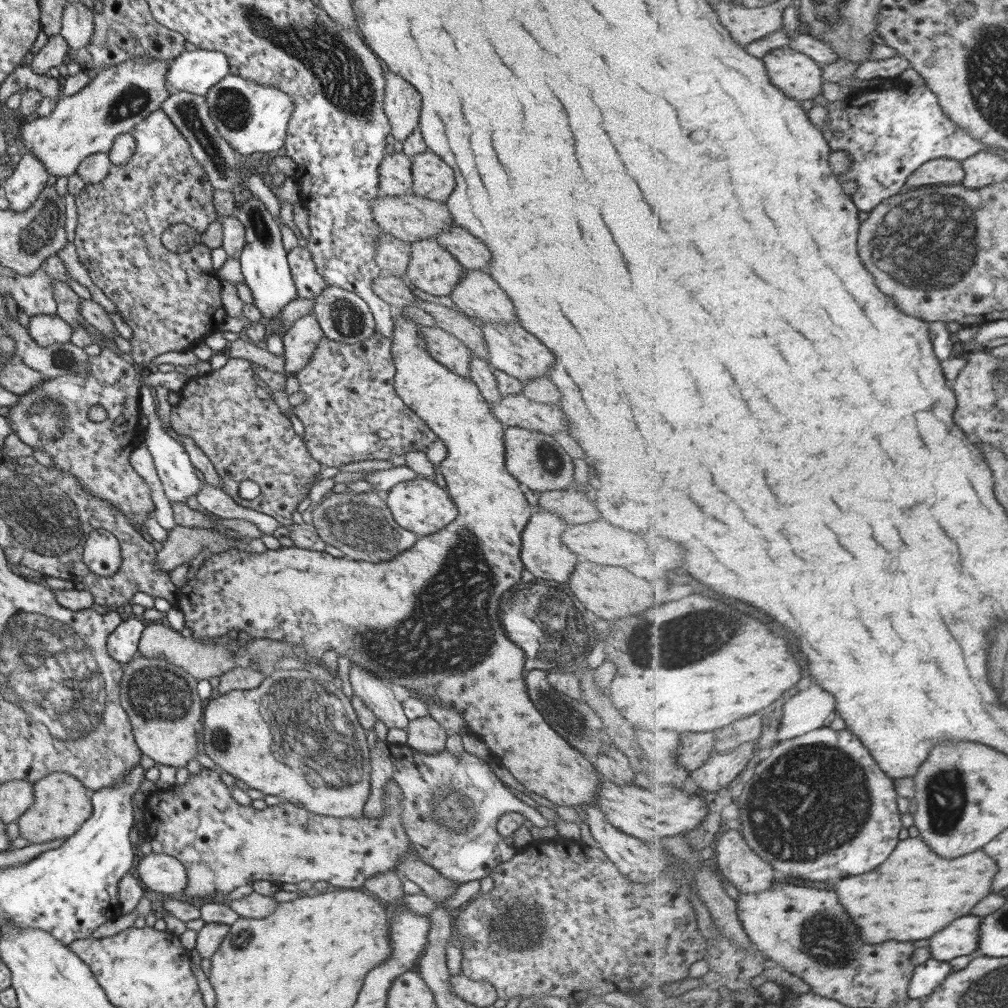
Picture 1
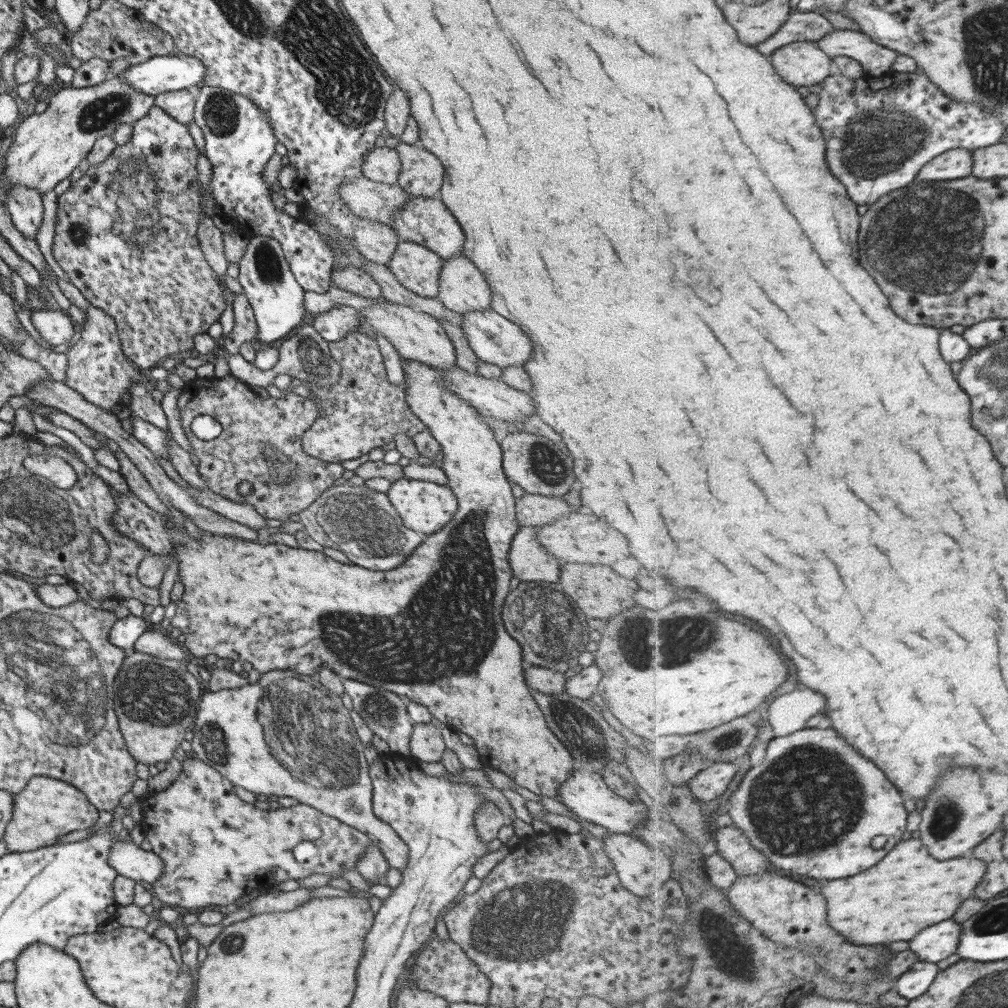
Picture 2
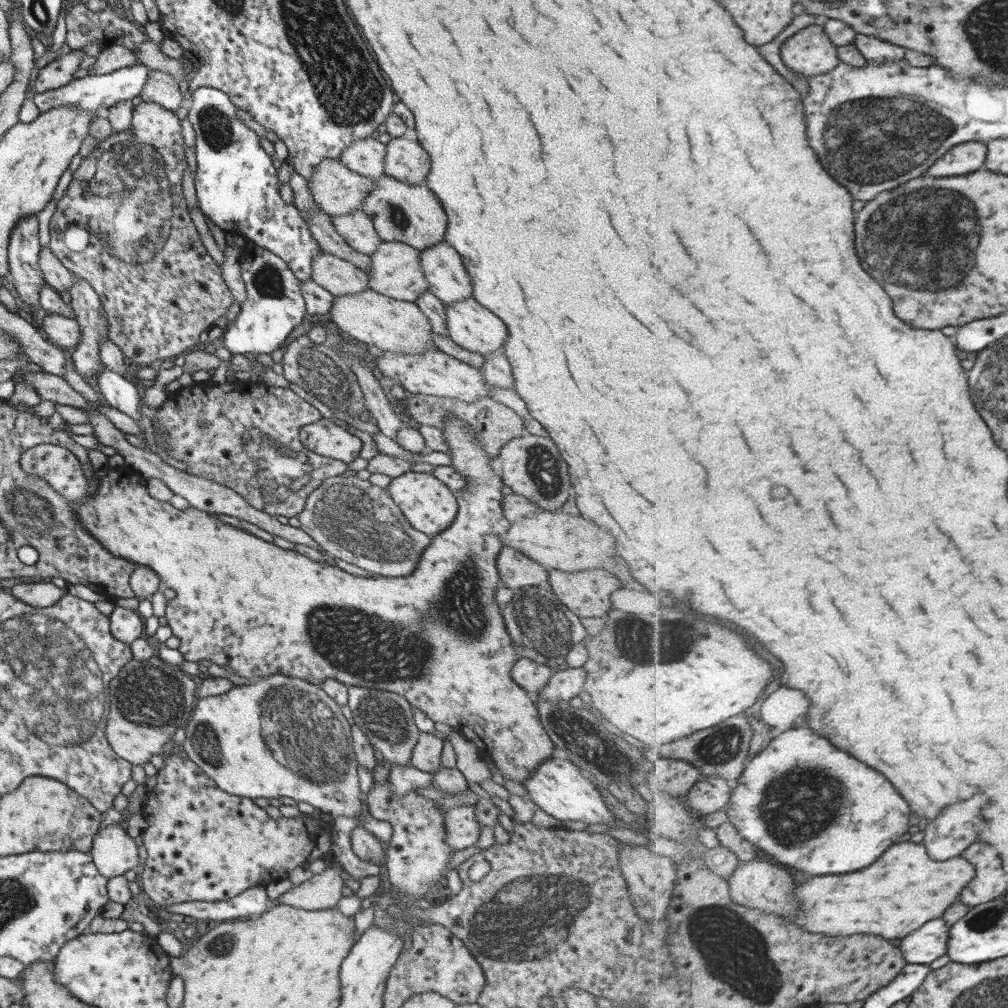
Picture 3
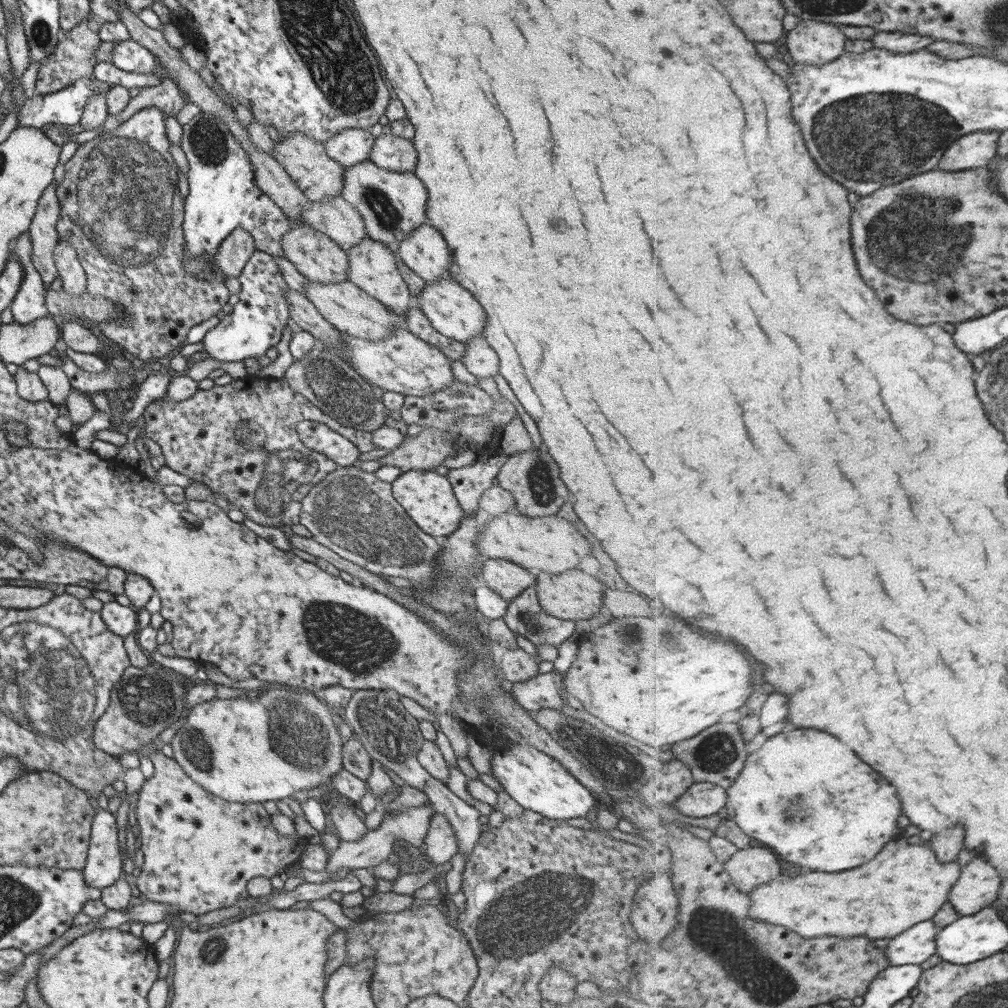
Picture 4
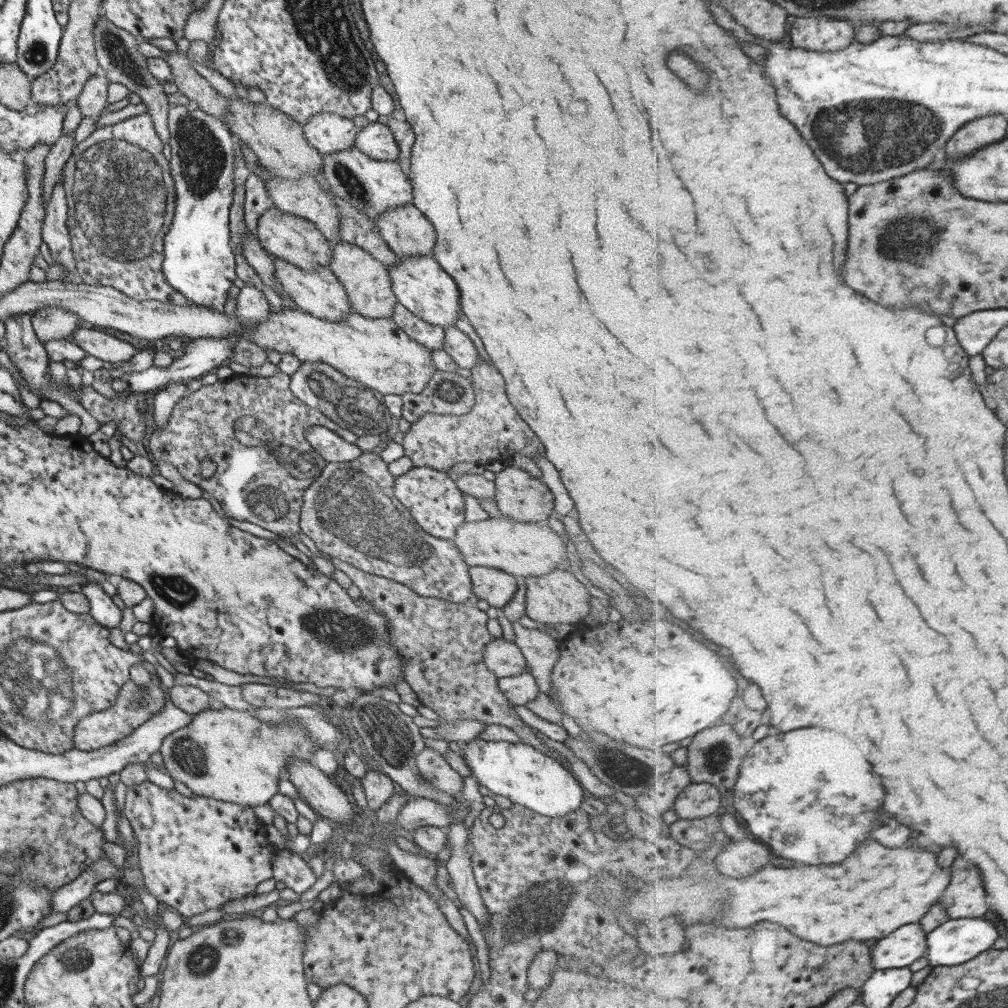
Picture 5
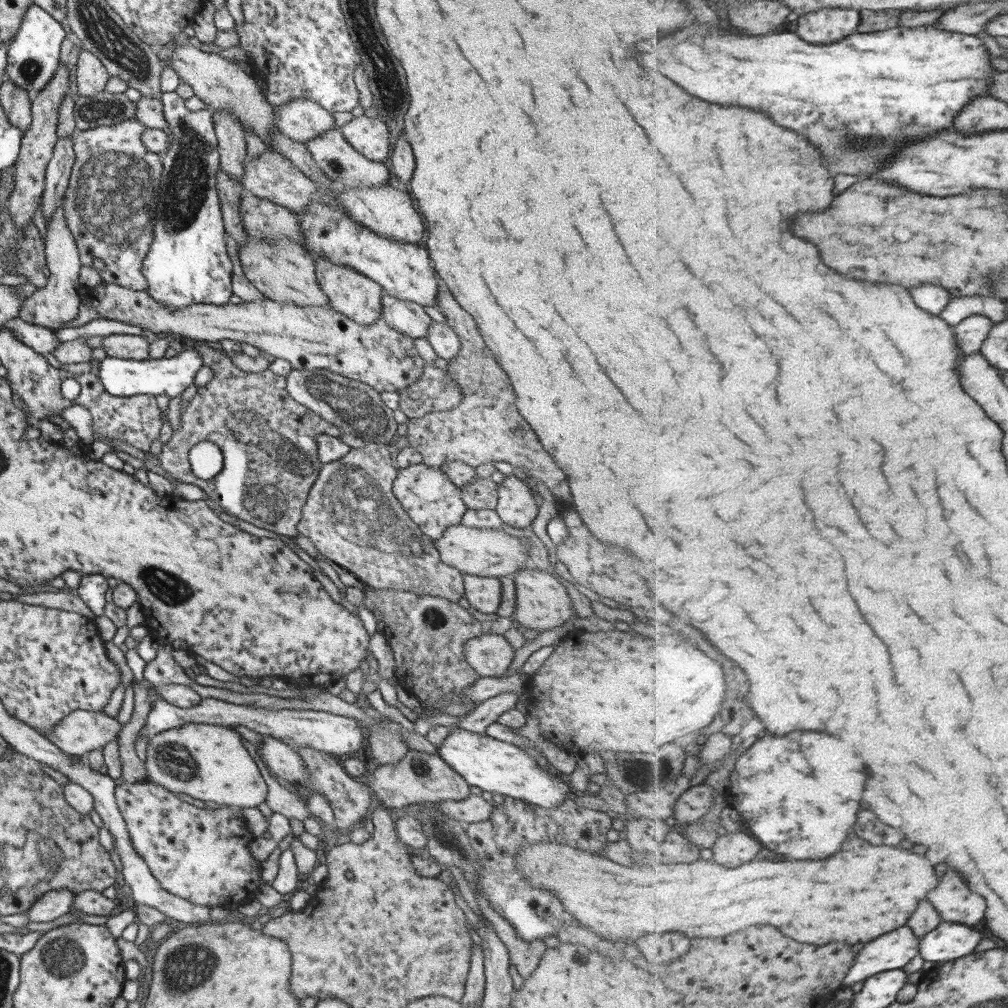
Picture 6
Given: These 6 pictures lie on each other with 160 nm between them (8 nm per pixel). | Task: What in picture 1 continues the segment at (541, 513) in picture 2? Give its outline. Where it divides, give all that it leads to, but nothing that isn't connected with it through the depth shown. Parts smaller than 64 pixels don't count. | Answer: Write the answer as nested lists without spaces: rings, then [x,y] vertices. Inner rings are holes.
[[[563,489],[563,490],[550,490],[540,492],[537,505],[532,508],[537,511],[551,511],[552,513],[558,514],[567,525],[579,525],[587,522],[591,522],[600,517],[600,513],[597,513],[595,506],[592,505],[594,498],[587,493],[581,491],[574,491],[574,489]]]

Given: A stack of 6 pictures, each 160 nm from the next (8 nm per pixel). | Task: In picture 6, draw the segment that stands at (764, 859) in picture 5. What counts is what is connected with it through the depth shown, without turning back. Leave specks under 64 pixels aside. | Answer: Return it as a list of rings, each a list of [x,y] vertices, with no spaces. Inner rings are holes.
[[[743,832],[727,833],[713,846],[713,859],[727,868],[743,866],[761,854],[762,843]]]

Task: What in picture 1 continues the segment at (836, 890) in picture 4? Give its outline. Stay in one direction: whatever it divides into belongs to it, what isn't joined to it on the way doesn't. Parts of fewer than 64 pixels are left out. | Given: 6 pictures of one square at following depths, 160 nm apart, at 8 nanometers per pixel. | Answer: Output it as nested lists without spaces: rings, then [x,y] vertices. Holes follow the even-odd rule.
[[[909,838],[903,840],[903,844],[899,844],[895,856],[891,856],[891,860],[883,864],[883,868],[877,868],[863,876],[841,880],[837,884],[837,894],[841,898],[841,904],[847,908],[849,916],[861,928],[867,944],[879,945],[887,940],[915,942],[931,938],[933,934],[945,930],[957,918],[967,916],[983,898],[993,893],[993,880],[997,872],[999,872],[997,862],[983,849],[973,852],[971,856],[959,856],[955,860],[947,860],[935,854],[921,838]]]

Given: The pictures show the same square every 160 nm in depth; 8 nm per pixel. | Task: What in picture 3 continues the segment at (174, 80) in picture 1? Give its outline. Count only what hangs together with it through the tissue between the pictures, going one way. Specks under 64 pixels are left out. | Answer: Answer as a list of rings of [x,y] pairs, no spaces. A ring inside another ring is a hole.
[[[137,63],[133,66],[114,70],[109,74],[85,75],[71,80],[65,86],[34,93],[32,101],[38,108],[39,114],[61,105],[75,105],[84,111],[105,111],[120,100],[131,100],[133,97],[138,96],[144,87],[143,84],[145,84],[148,74],[150,74],[150,69],[142,63]]]

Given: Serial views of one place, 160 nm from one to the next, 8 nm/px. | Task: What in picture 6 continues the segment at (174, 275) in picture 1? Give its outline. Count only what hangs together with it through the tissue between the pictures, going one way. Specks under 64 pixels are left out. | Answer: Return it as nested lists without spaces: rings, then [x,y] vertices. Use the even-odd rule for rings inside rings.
[[[127,119],[117,124],[76,131],[72,138],[74,161],[60,204],[66,227],[70,230],[77,247],[80,264],[91,267],[93,260],[97,258],[104,264],[103,268],[97,271],[103,283],[141,291],[146,290],[146,280],[141,274],[141,265],[152,240],[152,208],[159,194],[162,171],[160,155],[147,151],[141,143],[139,136],[143,134],[143,130],[143,124],[137,119]]]

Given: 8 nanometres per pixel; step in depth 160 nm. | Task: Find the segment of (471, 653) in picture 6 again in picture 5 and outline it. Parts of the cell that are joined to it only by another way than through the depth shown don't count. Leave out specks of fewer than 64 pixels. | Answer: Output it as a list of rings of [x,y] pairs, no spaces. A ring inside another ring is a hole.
[[[492,638],[482,650],[483,664],[497,678],[517,676],[524,672],[526,660],[519,647],[503,638]]]

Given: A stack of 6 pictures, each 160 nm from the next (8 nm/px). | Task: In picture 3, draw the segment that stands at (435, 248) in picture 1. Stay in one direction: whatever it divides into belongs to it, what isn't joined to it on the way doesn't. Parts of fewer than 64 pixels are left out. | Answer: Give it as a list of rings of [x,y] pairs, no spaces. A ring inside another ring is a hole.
[[[381,241],[375,252],[369,254],[371,268],[367,272],[368,288],[389,298],[413,303],[426,292],[427,281],[420,267],[420,252],[400,242]]]

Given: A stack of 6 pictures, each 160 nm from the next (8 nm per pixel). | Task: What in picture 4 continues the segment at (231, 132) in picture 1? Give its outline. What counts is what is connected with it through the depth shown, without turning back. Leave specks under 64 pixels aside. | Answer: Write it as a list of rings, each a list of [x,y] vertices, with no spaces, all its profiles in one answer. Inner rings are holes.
[[[199,112],[182,126],[181,144],[188,162],[186,173],[188,193],[184,202],[184,215],[182,220],[182,269],[196,279],[211,280],[215,275],[225,280],[224,274],[218,270],[214,254],[219,243],[235,228],[244,228],[251,236],[255,250],[261,250],[271,256],[284,258],[281,246],[281,237],[290,230],[290,224],[284,212],[260,189],[254,182],[254,168],[250,165],[248,154],[242,150],[237,139],[231,134],[228,126],[213,114]]]

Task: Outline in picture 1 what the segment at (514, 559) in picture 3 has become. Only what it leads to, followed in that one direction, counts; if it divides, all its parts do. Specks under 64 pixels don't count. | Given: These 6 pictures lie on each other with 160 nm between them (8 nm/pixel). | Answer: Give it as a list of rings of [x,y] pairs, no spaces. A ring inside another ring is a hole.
[[[533,510],[524,529],[521,531],[519,558],[524,569],[531,572],[535,579],[555,580],[555,582],[565,582],[575,566],[575,554],[567,546],[561,544],[559,540],[561,532],[565,530],[565,521],[551,511]]]

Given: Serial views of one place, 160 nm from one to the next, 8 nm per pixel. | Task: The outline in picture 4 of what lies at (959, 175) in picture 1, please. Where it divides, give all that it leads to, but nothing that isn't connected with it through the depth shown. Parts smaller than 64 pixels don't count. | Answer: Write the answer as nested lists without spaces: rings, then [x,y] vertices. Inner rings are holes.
[[[979,130],[956,139],[939,161],[939,168],[947,172],[988,168],[997,157],[1000,136],[999,131]]]

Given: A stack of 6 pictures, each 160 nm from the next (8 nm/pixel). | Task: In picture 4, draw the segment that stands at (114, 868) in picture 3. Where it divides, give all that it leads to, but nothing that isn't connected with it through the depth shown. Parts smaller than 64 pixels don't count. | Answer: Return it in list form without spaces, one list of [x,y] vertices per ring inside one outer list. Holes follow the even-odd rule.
[[[97,808],[91,820],[86,862],[81,878],[87,886],[105,888],[121,876],[122,864],[115,818],[107,810]]]

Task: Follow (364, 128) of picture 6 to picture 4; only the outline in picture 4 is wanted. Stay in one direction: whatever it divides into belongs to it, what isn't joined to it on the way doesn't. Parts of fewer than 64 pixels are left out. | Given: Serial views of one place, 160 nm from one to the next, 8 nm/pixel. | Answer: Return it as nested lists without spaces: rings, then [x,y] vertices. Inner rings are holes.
[[[391,134],[375,136],[368,160],[391,172],[412,172],[417,155],[411,140]]]

